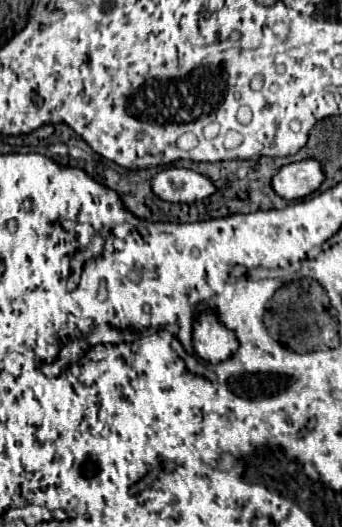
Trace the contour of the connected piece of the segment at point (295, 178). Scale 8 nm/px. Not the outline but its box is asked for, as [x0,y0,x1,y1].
[271,159,325,201]

